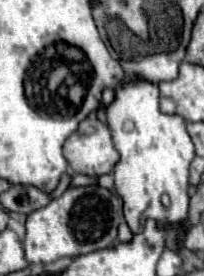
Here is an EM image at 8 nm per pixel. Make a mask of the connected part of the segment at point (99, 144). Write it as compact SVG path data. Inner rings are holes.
M93 114L79 124L71 138L67 138L63 152L71 168L85 176L109 174L119 160L109 126L97 120Z

